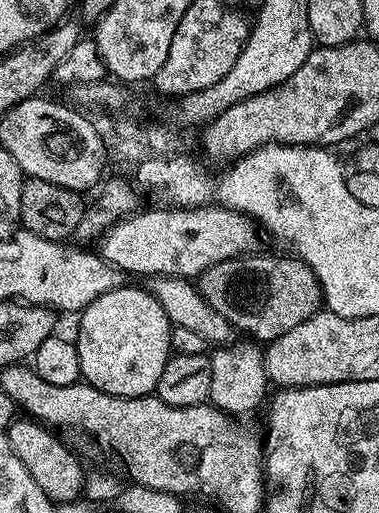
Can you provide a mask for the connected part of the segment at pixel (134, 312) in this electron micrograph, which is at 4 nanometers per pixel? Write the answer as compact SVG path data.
M125 285L110 293L102 293L89 307L79 312L80 328L74 334L74 342L78 349L80 374L83 382L92 387L102 389L102 393L110 393L118 397L138 397L151 395L158 385L158 377L162 377L162 369L166 369L168 360L173 354L173 325L166 317L162 305L143 286Z

